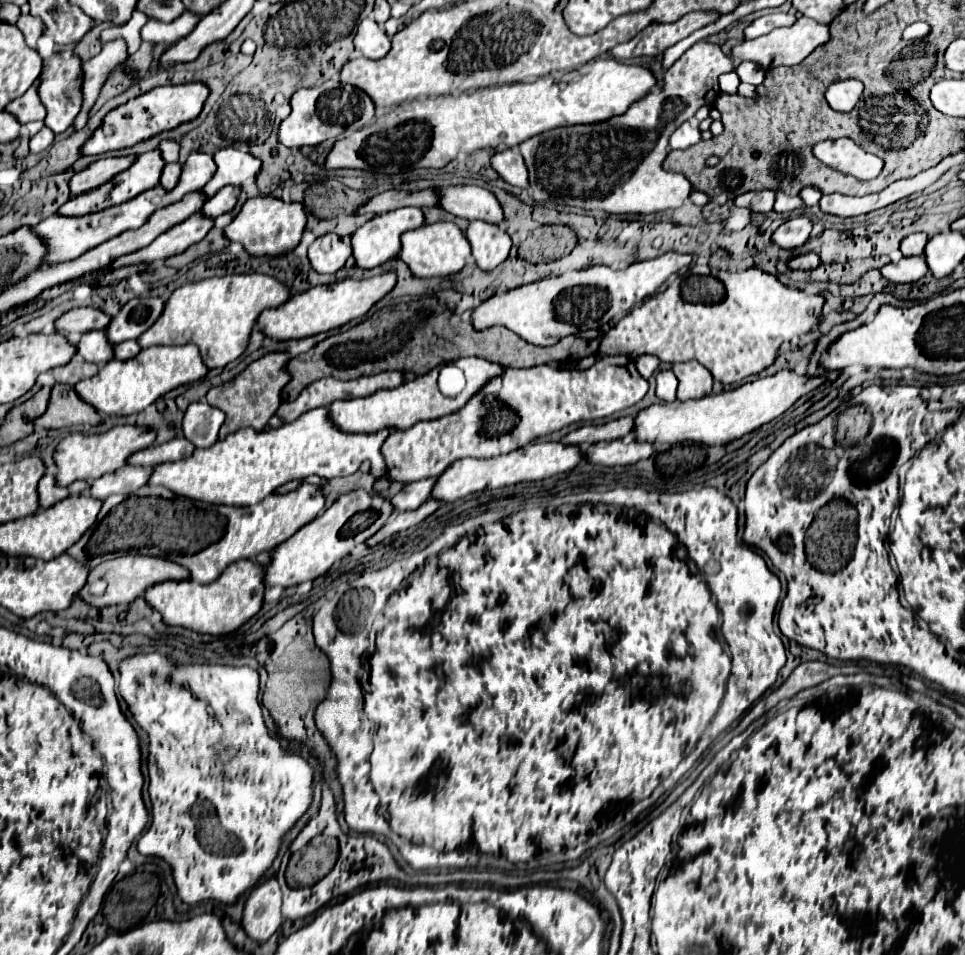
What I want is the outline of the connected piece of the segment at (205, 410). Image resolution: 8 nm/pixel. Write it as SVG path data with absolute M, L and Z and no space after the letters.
M206 401L188 405L182 421L182 433L194 447L210 447L218 441L218 429L224 423L224 413Z

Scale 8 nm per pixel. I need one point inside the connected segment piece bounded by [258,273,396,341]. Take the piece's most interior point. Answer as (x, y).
(325, 307)

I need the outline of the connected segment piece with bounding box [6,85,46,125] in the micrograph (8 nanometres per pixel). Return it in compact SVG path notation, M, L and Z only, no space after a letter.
M32 85L32 89L28 89L22 97L18 97L16 101L12 101L12 105L8 105L6 109L10 115L14 115L22 125L28 121L36 121L36 119L44 119L46 111L38 99L36 87Z

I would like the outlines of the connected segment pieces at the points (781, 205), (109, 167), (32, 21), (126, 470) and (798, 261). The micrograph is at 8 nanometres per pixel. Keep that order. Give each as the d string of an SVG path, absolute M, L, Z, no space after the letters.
M776 193L774 211L788 213L788 211L794 211L794 209L800 209L800 207L804 207L804 201L800 197L788 197L786 193Z
M122 155L122 157L104 157L104 159L98 159L96 163L88 165L86 169L82 169L80 173L76 173L72 177L72 181L70 181L72 195L80 195L80 193L86 193L88 189L100 187L102 183L110 181L120 171L128 169L132 165L132 161L136 161L136 157L138 155Z
M26 13L26 15L20 15L20 19L18 19L16 25L18 25L18 29L24 33L26 43L28 43L32 49L36 49L38 37L44 35L44 21L42 21L40 17L34 17L34 15Z
M124 465L112 473L106 473L104 477L92 481L90 485L90 497L104 501L108 495L114 493L134 493L140 485L148 481L148 473L152 473L152 467L130 467Z
M804 253L804 255L796 255L788 261L790 269L802 269L802 271L810 271L816 269L820 265L820 257L814 253Z

